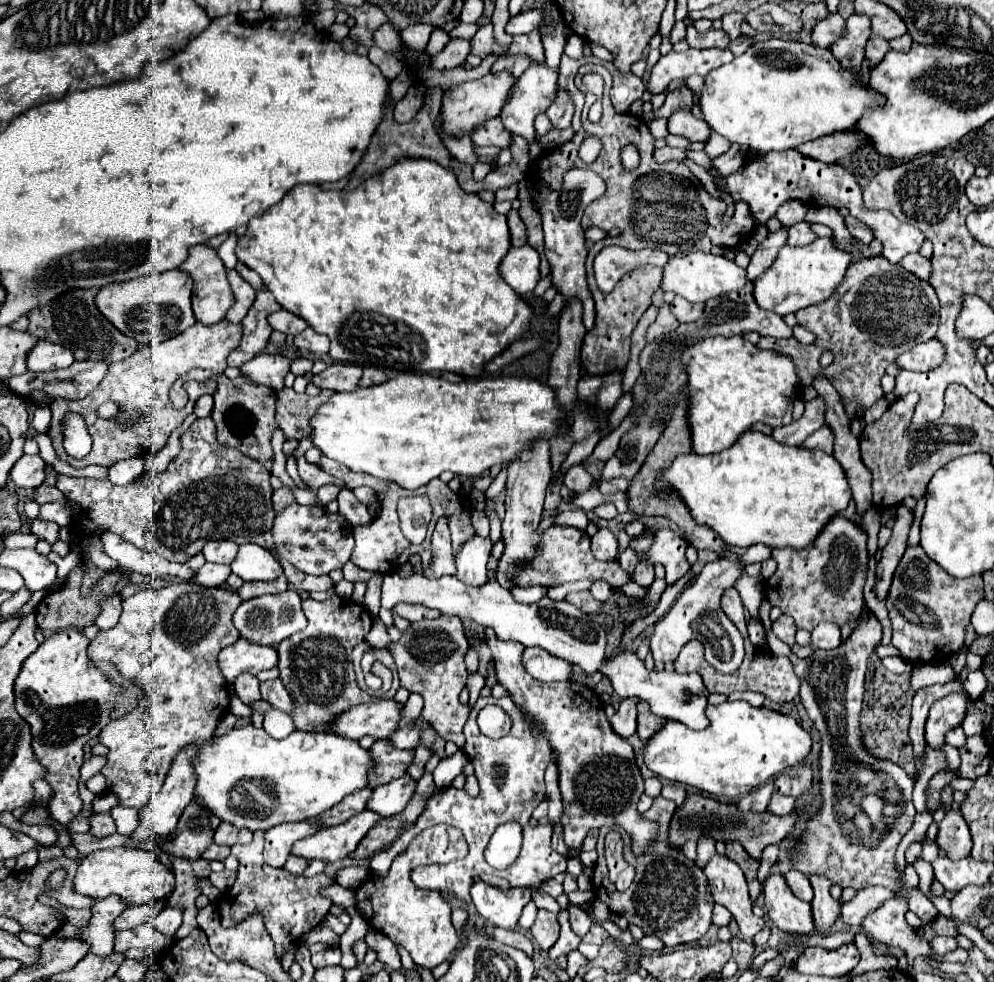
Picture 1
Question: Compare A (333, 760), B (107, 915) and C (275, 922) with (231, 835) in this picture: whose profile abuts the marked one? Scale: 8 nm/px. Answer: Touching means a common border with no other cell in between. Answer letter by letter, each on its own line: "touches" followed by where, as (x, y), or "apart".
A: touches (237, 827)
B: apart
C: touches (244, 844)

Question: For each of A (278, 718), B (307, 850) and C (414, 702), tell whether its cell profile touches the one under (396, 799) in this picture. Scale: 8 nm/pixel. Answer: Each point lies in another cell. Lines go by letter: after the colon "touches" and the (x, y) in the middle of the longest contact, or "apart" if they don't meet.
A: apart
B: touches (374, 812)
C: apart

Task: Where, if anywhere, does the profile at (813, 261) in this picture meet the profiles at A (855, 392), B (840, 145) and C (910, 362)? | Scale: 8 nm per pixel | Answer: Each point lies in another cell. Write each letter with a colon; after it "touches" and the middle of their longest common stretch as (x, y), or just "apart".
A: touches (826, 297)
B: apart
C: apart

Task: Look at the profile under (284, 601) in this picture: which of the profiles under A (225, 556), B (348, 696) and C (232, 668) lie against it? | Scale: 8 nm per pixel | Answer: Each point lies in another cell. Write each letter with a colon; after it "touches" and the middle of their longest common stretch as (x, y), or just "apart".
A: apart
B: touches (296, 631)
C: touches (256, 643)

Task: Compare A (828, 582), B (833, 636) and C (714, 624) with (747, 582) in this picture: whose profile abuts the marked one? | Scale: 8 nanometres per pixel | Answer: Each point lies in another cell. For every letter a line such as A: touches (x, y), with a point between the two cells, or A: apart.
A: touches (764, 588)
B: apart
C: touches (739, 578)

